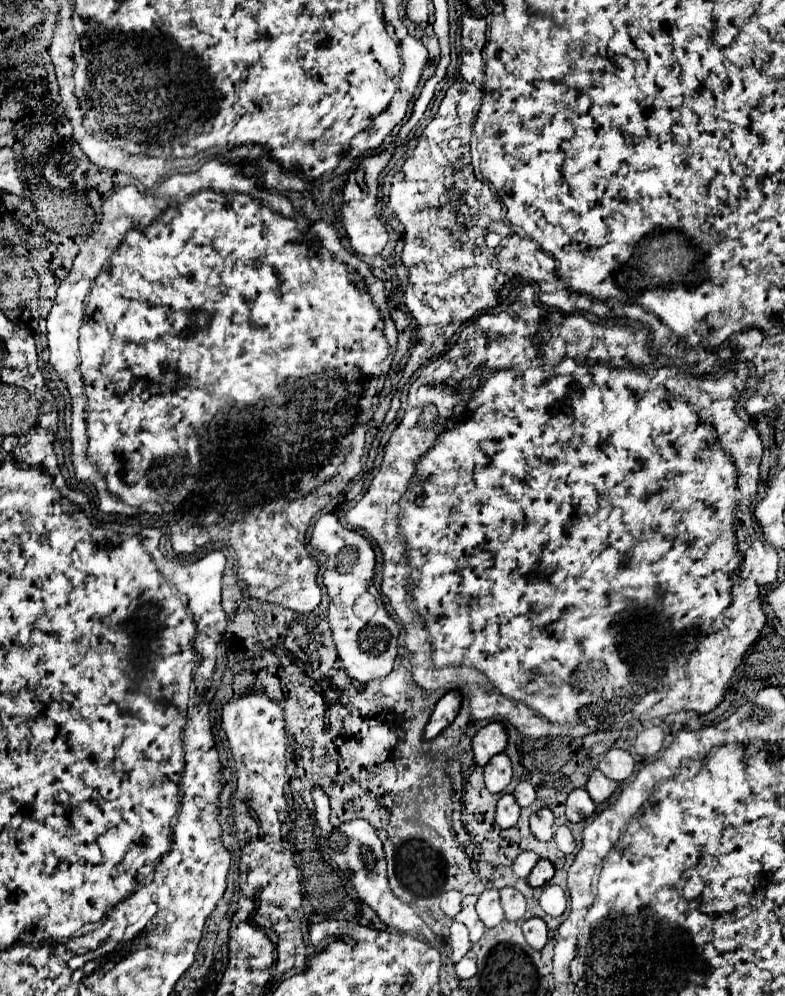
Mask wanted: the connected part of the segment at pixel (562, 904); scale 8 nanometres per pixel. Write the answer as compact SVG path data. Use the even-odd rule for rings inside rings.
M544 886L544 892L540 896L540 906L550 916L560 916L566 910L566 896L560 886Z

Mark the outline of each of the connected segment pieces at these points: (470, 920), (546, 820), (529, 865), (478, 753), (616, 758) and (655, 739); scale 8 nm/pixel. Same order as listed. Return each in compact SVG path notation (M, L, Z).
M466 896L466 898L462 900L462 910L456 914L456 920L462 922L462 924L468 928L468 932L470 932L470 942L472 942L472 944L476 944L476 942L482 938L482 934L484 934L484 924L482 924L482 920L478 918L478 914L476 914L476 910L474 910L476 900L478 900L476 896Z
M540 808L530 816L530 830L534 838L548 842L552 838L552 824L554 824L554 814L548 808Z
M522 852L522 854L514 860L514 864L512 864L512 872L514 872L518 878L528 878L530 870L536 866L538 860L540 860L538 854L534 854L534 852Z
M490 722L488 726L480 728L478 734L472 738L472 752L474 762L478 766L488 764L488 760L496 754L500 754L506 748L508 734L500 722Z
M612 748L608 750L608 754L600 760L598 770L602 774L606 774L608 778L616 780L616 782L624 782L632 776L634 772L634 758L630 752L620 750L620 748Z
M646 728L644 732L638 734L638 738L634 742L634 750L642 758L656 756L660 752L660 748L662 748L662 740L664 740L662 728Z

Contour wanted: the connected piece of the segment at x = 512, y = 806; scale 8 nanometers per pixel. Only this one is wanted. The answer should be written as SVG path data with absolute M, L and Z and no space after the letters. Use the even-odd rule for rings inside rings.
M504 794L496 806L496 824L500 828L512 828L518 822L518 816L520 816L520 806L516 804L514 796Z

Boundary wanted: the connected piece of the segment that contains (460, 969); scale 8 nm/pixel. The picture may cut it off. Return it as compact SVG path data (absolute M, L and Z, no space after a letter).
M472 950L456 964L456 974L462 980L468 980L468 978L472 978L478 974L476 955Z

